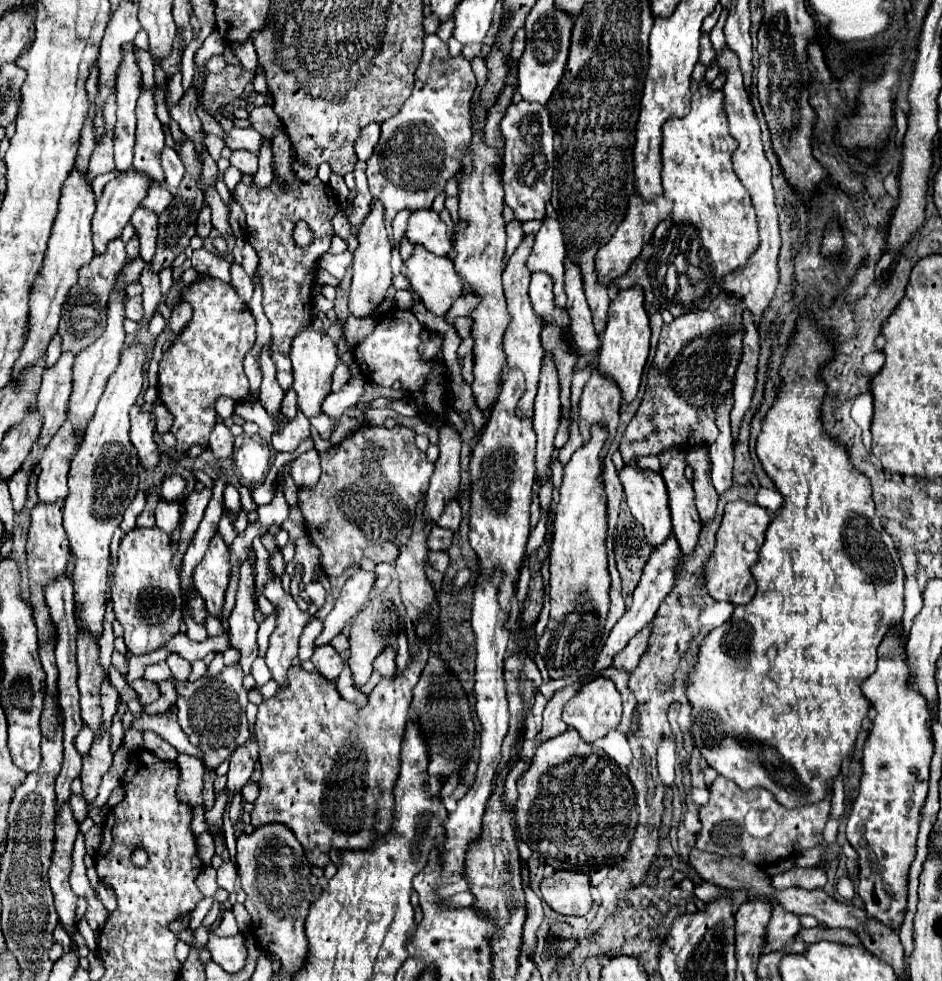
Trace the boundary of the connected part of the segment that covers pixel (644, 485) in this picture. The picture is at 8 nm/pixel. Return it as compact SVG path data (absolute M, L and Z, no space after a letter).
M632 460L632 462L626 462L622 470L618 470L618 476L620 476L620 482L624 486L624 494L626 494L628 508L632 512L632 516L646 530L648 544L652 544L652 546L662 544L672 534L672 522L670 522L672 518L670 518L670 512L668 512L668 494L666 494L664 480L662 480L660 472L644 470L644 468L638 466L636 460Z

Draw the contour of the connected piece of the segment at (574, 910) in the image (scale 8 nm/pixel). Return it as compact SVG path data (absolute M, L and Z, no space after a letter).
M556 870L540 882L540 892L542 900L564 916L584 916L592 906L590 882L582 872Z

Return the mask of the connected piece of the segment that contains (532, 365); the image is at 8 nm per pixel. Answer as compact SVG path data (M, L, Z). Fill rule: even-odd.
M526 234L524 240L520 242L520 246L516 248L516 252L510 256L510 260L506 264L506 270L504 270L504 292L506 292L508 312L512 314L512 324L508 326L508 330L504 334L504 352L508 356L508 368L520 368L526 376L526 392L520 398L520 404L518 404L518 412L524 418L532 418L532 414L534 414L534 396L536 396L536 390L538 390L540 364L542 364L542 356L544 356L544 348L540 344L542 322L540 322L540 316L534 312L530 296L528 296L530 270L526 268L526 260L530 256L532 242L534 242L534 236Z

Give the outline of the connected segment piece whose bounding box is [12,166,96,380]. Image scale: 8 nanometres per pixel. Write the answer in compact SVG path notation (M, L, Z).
M76 166L68 174L68 180L62 186L62 196L60 196L60 208L58 216L54 220L52 236L48 240L48 250L44 254L44 266L38 272L34 286L30 290L30 300L28 300L28 334L22 346L22 354L16 360L12 368L12 380L18 380L22 370L40 360L46 354L46 348L52 340L52 336L58 330L58 320L60 320L60 310L62 304L70 292L70 288L78 282L78 270L84 264L90 264L94 258L94 248L92 248L92 232L90 232L90 220L96 210L96 196L92 192L92 184L88 180L86 172L80 172Z

